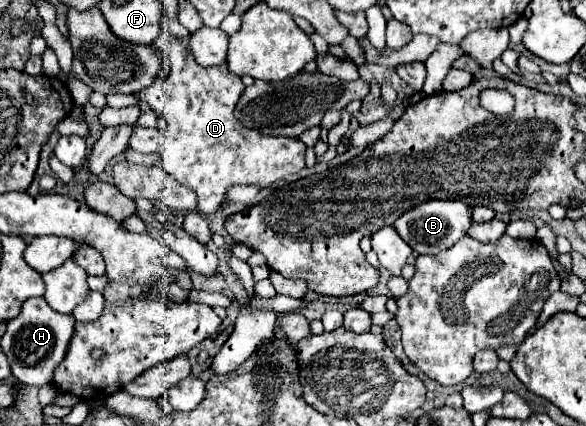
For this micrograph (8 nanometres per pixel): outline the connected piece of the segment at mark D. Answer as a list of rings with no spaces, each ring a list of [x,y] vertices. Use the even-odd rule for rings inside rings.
[[[161,30],[153,46],[169,68],[169,74],[159,76],[149,88],[137,92],[135,98],[157,110],[159,128],[165,134],[159,150],[161,164],[177,182],[195,190],[201,214],[213,214],[223,202],[225,190],[233,184],[263,188],[305,166],[305,144],[299,138],[265,136],[235,118],[233,112],[245,86],[225,64],[211,68],[197,66],[189,46],[169,30]]]

